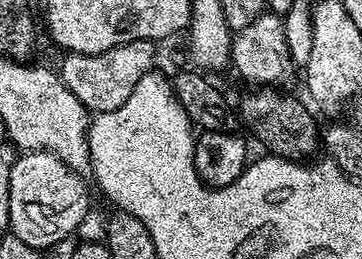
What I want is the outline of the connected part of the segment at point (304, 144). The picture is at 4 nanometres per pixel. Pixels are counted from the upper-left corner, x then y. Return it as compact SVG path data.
M261 85L248 91L251 92L239 103L239 113L252 135L265 147L264 150L283 159L298 160L318 148L318 130L310 125L313 117L297 98L283 95L271 85Z

